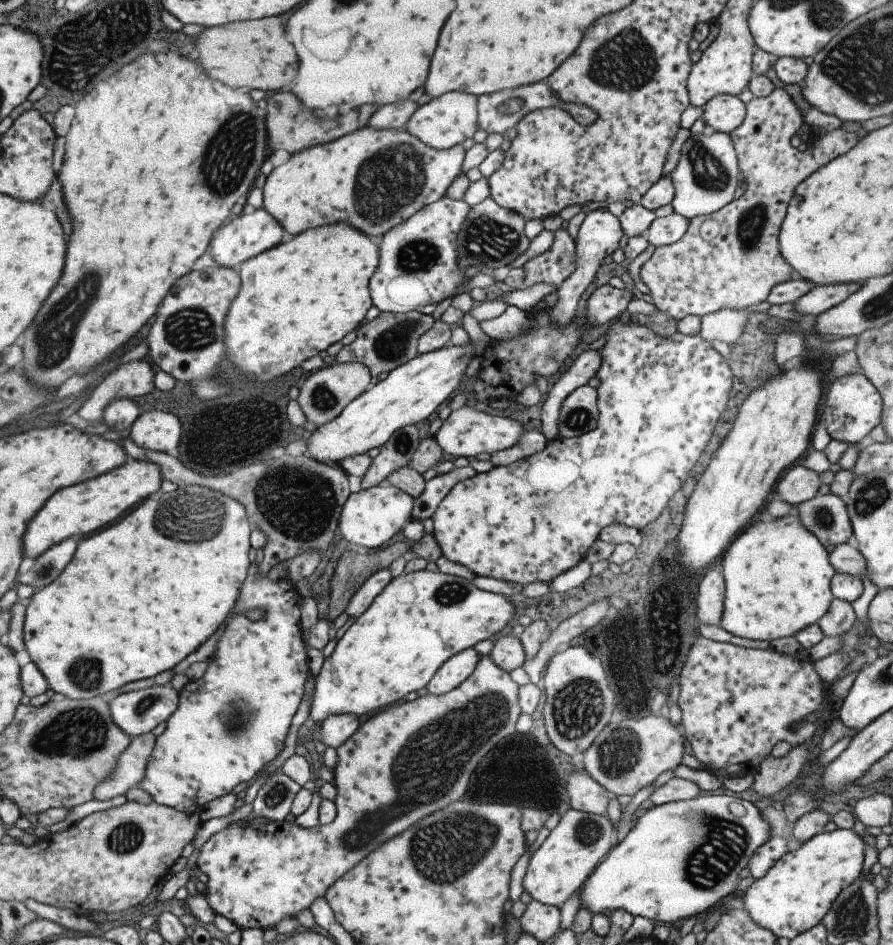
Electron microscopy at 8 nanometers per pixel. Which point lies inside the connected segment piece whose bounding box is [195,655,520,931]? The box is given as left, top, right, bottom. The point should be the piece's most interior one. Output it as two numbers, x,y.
256,875

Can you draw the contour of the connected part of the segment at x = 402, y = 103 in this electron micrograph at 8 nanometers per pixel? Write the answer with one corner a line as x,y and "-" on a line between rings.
408,99
400,100
377,107
377,110
368,118
369,128
373,130
402,130
407,126
407,120
417,110
418,105

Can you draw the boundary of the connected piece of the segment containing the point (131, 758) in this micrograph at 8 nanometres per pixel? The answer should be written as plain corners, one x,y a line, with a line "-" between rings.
151,732
130,737
129,746
117,756
111,774
93,789
92,798
98,801
124,796
129,788
141,783
147,766
147,758
154,745

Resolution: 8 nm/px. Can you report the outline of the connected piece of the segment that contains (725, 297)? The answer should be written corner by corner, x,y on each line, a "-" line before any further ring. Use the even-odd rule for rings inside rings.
774,88
769,96
753,97
744,105
743,122
728,135
737,157
739,178
745,181
745,192
707,216
690,218
685,234
673,244
654,247
653,254
639,270
639,280
647,287
653,306
676,321
687,315
702,317
721,309
750,310
766,300
776,284
791,278
794,273
779,254
777,235
793,191
812,172
851,150
858,141
855,133
845,132
841,127
832,131
828,129
825,135
799,152
789,145
789,139
801,125
801,114
786,90

